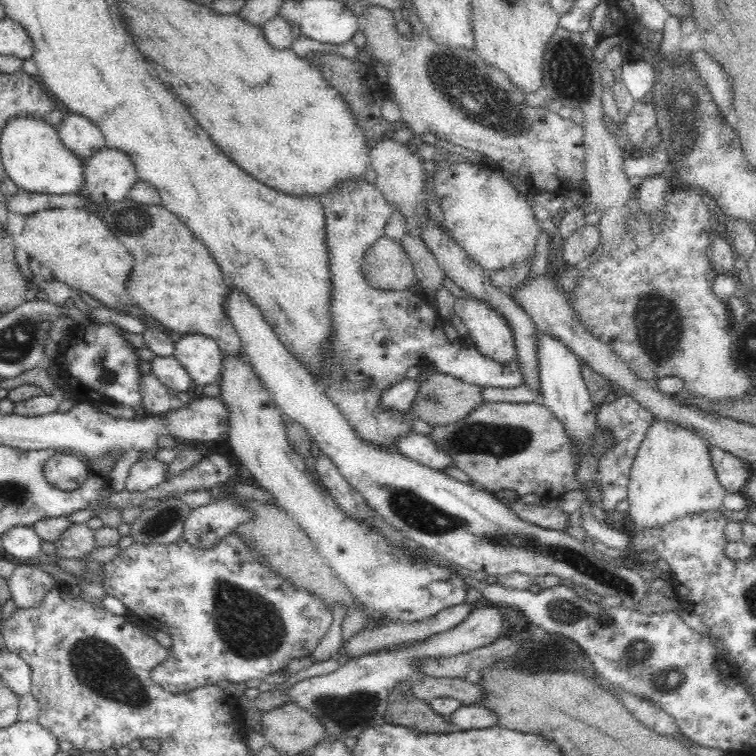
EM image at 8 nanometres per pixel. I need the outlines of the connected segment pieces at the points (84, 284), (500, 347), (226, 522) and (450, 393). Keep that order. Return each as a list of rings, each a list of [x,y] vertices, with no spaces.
[[[48,208],[32,212],[26,215],[15,246],[18,247],[19,261],[22,252],[26,252],[44,268],[50,269],[54,280],[67,284],[75,291],[85,292],[104,307],[128,315],[128,310],[134,306],[134,300],[126,292],[134,258],[124,244],[118,242],[101,214],[92,213],[87,208]]]
[[[464,295],[455,299],[453,308],[470,333],[469,342],[478,347],[481,354],[503,366],[516,358],[512,329],[492,305]]]
[[[233,498],[215,500],[190,511],[182,537],[192,546],[210,548],[252,518],[254,513]]]
[[[436,372],[429,375],[421,383],[418,392],[416,392],[416,398],[410,406],[410,412],[413,413],[413,416],[421,418],[432,426],[444,426],[466,418],[472,410],[476,410],[478,406],[482,406],[484,403],[480,385],[466,383],[451,375]]]

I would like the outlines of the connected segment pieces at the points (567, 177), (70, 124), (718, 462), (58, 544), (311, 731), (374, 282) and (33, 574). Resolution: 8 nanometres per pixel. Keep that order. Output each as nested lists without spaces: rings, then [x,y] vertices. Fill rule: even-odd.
[[[366,3],[361,14],[366,20],[364,35],[371,56],[388,70],[387,83],[392,99],[400,107],[403,127],[412,130],[416,136],[431,132],[438,139],[486,154],[487,164],[500,168],[504,175],[512,177],[524,194],[558,192],[565,196],[576,188],[585,189],[582,125],[576,124],[572,118],[560,117],[548,107],[529,104],[526,93],[512,83],[500,67],[484,63],[475,49],[438,43],[426,33],[412,36],[398,34],[392,11],[384,7]]]
[[[79,113],[65,115],[64,122],[56,130],[64,146],[84,159],[105,146],[99,127]]]
[[[711,445],[710,461],[712,461],[714,472],[726,492],[742,491],[742,487],[754,471],[754,467],[747,461]]]
[[[73,523],[53,542],[55,554],[61,558],[84,558],[96,548],[93,530],[86,523]]]
[[[292,702],[266,711],[261,722],[266,745],[274,746],[279,754],[302,753],[327,736],[318,718]]]
[[[386,235],[368,248],[361,270],[367,284],[381,291],[406,290],[416,284],[413,263],[401,242]]]
[[[16,565],[7,585],[17,608],[30,608],[39,605],[50,588],[64,587],[54,576],[38,566]]]

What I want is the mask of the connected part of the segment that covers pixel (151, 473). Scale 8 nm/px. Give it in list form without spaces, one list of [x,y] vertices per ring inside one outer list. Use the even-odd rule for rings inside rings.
[[[155,456],[139,458],[130,468],[125,480],[125,489],[130,492],[142,492],[166,481],[168,465]]]

